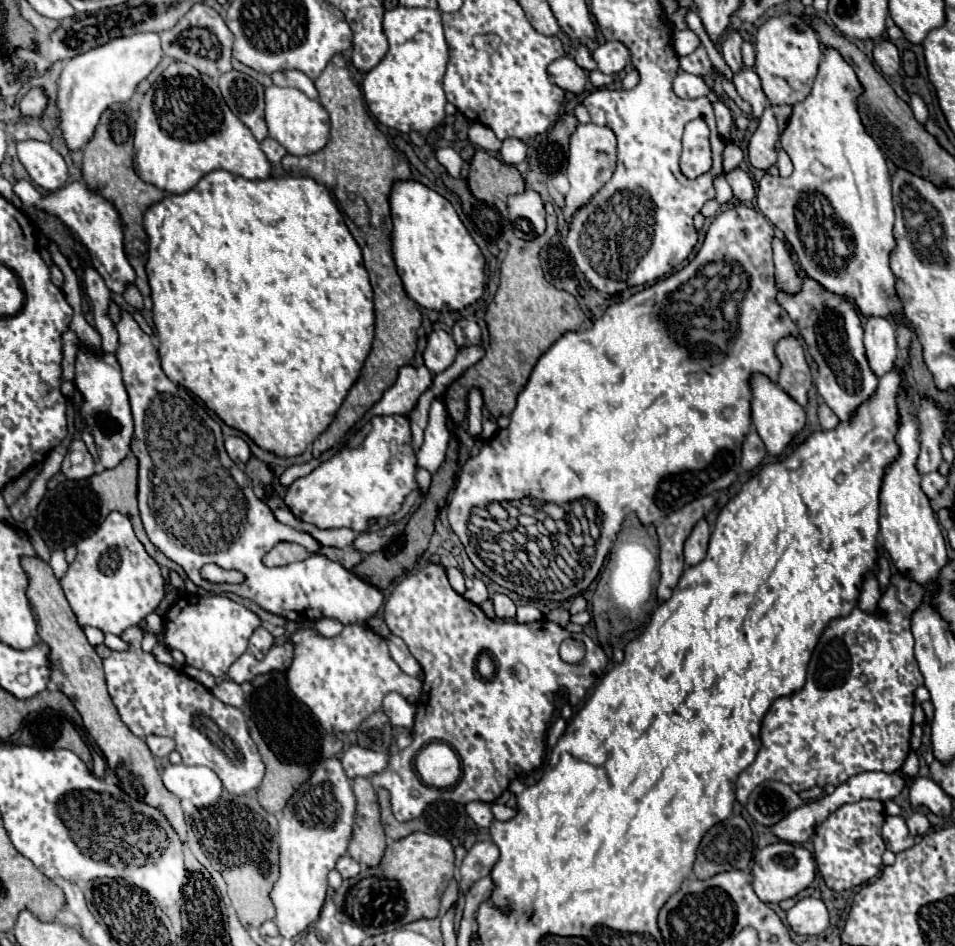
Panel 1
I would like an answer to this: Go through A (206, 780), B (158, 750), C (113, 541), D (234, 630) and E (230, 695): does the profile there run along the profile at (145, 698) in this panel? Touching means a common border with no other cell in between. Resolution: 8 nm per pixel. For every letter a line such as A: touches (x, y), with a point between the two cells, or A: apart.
A: touches (211, 770)
B: touches (163, 736)
C: touches (128, 628)
D: touches (140, 644)
E: touches (224, 702)

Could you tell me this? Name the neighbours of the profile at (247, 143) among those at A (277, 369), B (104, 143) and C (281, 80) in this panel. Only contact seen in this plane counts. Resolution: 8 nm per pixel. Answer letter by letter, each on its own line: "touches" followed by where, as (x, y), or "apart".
A: touches (216, 170)
B: touches (144, 180)
C: apart

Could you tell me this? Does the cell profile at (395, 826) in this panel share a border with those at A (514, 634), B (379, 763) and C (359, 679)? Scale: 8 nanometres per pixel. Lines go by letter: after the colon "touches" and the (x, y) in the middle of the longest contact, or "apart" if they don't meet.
A: touches (391, 807)
B: apart
C: apart

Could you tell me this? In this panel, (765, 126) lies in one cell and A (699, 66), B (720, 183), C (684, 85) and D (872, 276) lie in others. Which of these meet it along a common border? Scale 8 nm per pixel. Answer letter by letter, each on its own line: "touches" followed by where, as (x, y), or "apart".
A: apart
B: apart
C: apart
D: touches (785, 127)

